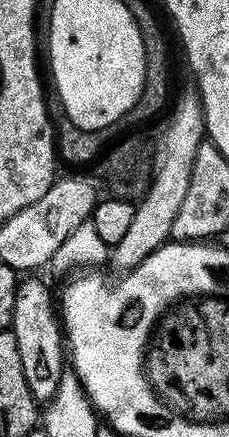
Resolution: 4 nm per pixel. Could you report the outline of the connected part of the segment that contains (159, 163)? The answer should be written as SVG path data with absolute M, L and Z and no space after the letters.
M196 93L185 94L177 102L177 111L153 151L153 179L149 191L136 203L135 220L127 227L123 240L111 248L111 265L117 272L135 269L151 252L170 241L169 233L175 216L179 214L179 204L187 196L187 184L191 182L191 168L195 164L195 152L206 137L205 113L201 110L201 99Z

